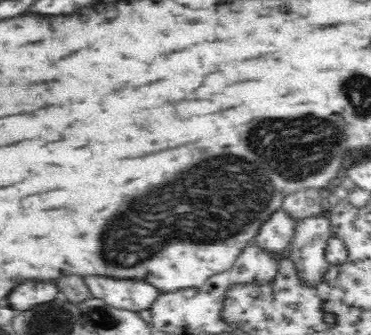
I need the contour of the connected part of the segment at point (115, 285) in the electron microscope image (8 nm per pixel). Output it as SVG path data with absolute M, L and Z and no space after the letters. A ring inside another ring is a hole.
M88 275L84 283L92 297L104 299L108 305L118 309L140 312L150 309L150 305L160 293L153 285L132 279L112 279L102 275Z

